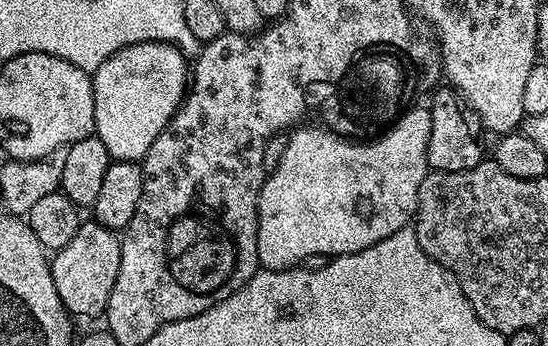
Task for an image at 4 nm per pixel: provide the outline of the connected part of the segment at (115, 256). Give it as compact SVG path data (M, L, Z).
M88 218L81 223L78 234L66 242L66 246L55 249L50 260L54 290L58 290L58 298L62 298L62 306L69 317L85 316L92 320L107 313L110 293L114 291L114 282L118 282L118 266L122 262L120 241L117 233Z

